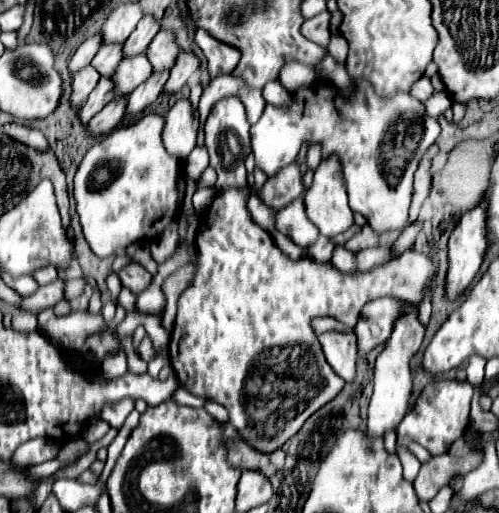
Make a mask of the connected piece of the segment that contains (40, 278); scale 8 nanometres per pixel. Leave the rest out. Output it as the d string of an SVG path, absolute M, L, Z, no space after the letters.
M53 265L43 267L43 269L37 269L37 271L33 273L33 279L35 279L39 285L49 285L51 281L57 279L57 269L55 269Z

